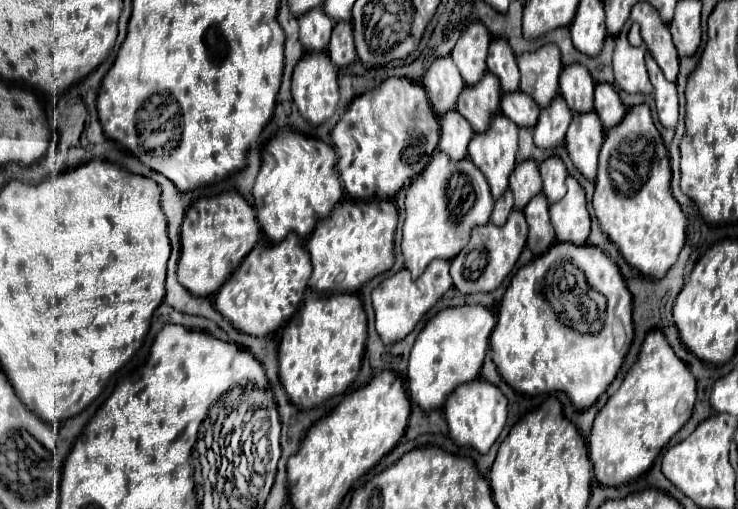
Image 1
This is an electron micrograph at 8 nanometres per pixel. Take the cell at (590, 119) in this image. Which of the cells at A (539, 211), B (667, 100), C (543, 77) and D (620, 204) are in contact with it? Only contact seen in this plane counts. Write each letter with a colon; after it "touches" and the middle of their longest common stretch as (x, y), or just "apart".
A: apart
B: apart
C: apart
D: touches (598, 155)

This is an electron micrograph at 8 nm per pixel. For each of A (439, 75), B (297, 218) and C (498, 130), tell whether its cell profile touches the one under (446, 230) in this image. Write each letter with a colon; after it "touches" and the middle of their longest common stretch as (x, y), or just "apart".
A: apart
B: apart
C: touches (483, 176)

